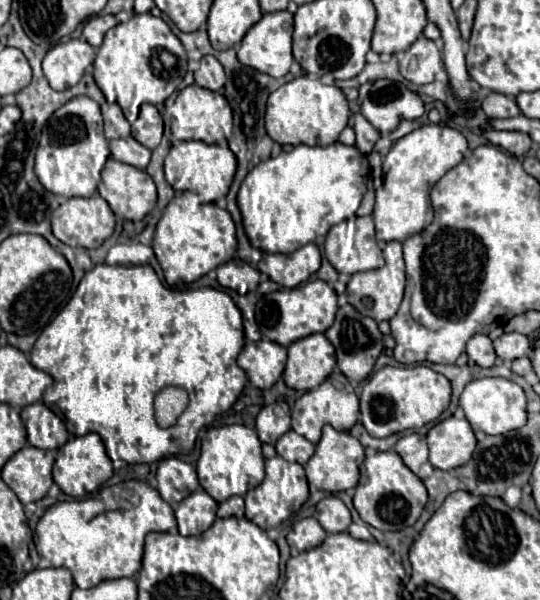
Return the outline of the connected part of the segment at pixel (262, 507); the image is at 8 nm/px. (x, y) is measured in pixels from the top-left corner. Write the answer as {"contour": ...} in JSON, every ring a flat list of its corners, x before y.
{"contour":[[274,456,266,460,266,478,246,496,246,518,258,524,262,530,270,530,280,526,284,520,290,518,306,500,308,500,308,482,304,468,298,462,288,462,282,456]]}

